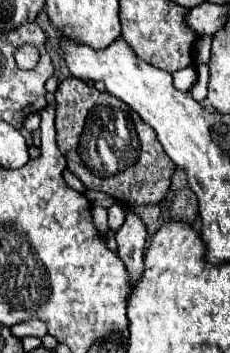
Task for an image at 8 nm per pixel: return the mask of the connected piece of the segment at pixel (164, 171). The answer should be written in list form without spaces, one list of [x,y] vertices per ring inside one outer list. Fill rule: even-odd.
[[[67,77],[59,83],[55,91],[55,127],[57,127],[57,145],[67,159],[67,169],[83,181],[87,189],[103,191],[125,205],[143,205],[143,203],[159,203],[171,183],[171,175],[175,171],[173,161],[165,155],[161,143],[155,137],[155,131],[143,123],[143,119],[123,101],[115,99],[109,93],[99,93],[95,87],[89,87],[83,79]]]

